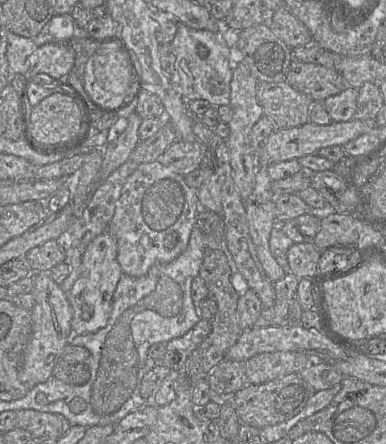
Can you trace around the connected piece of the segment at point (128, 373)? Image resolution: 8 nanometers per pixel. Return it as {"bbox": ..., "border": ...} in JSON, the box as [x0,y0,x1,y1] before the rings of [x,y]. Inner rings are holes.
{"bbox":[33,226,204,428],"border":[[[194,226],[187,248],[173,261],[153,265],[142,277],[131,277],[123,273],[113,294],[112,311],[106,326],[95,333],[73,335],[70,339],[70,344],[84,347],[89,351],[87,365],[90,379],[84,385],[72,385],[51,376],[46,382],[37,384],[33,390],[41,393],[37,395],[36,401],[44,404],[39,406],[39,411],[61,414],[71,425],[88,428],[116,425],[126,415],[144,406],[147,401],[140,395],[140,386],[145,374],[144,364],[149,347],[158,342],[168,342],[183,336],[201,319],[193,303],[191,286],[193,279],[199,274],[204,251],[204,234],[199,227]]]}

